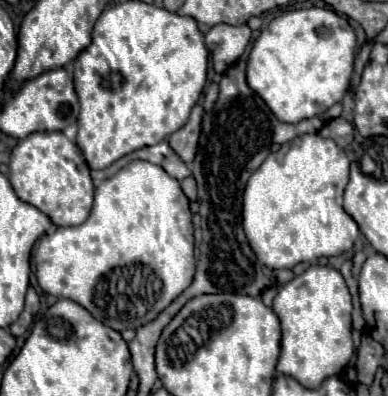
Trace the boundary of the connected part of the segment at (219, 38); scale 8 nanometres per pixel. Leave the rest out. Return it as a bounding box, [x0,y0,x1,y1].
[206,25,252,73]

